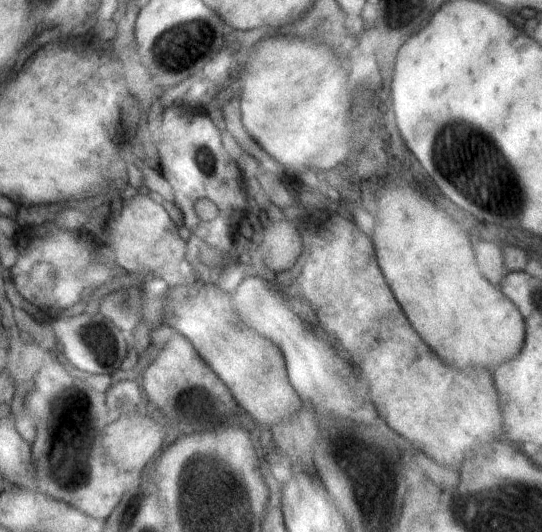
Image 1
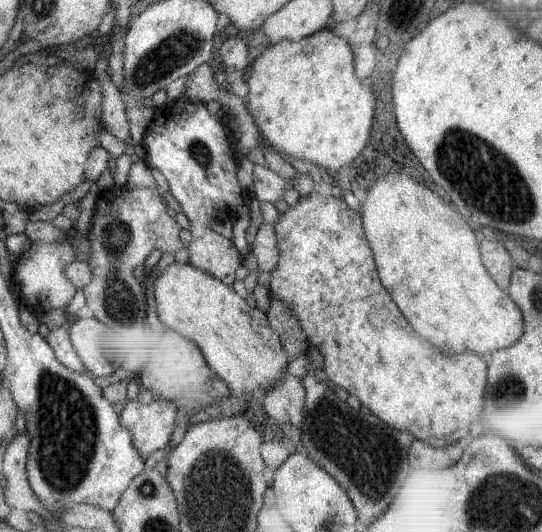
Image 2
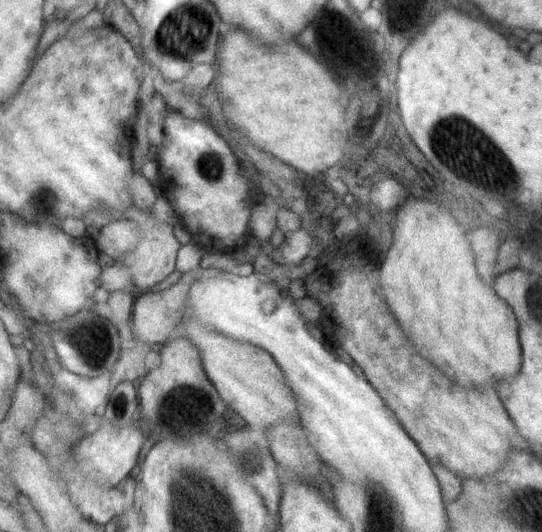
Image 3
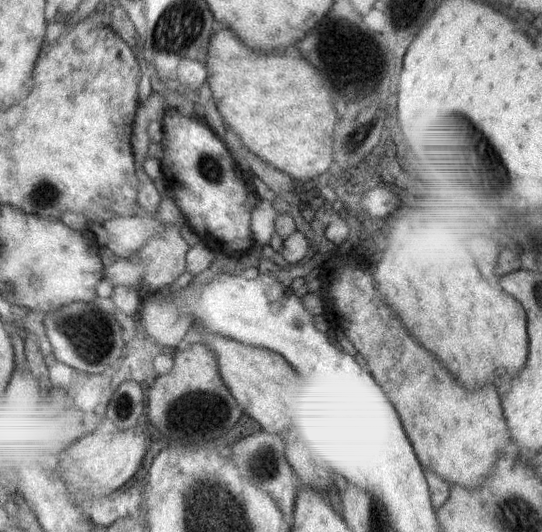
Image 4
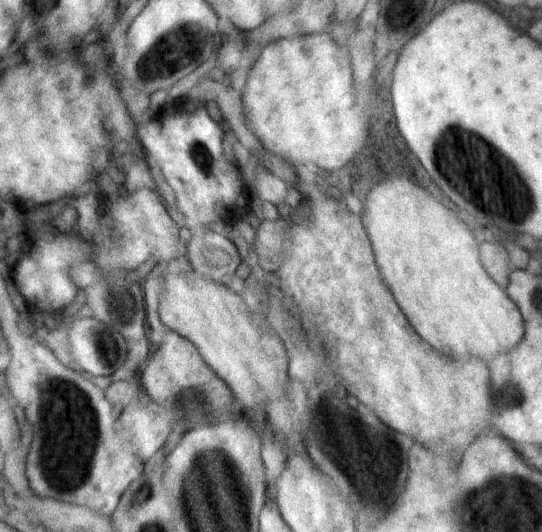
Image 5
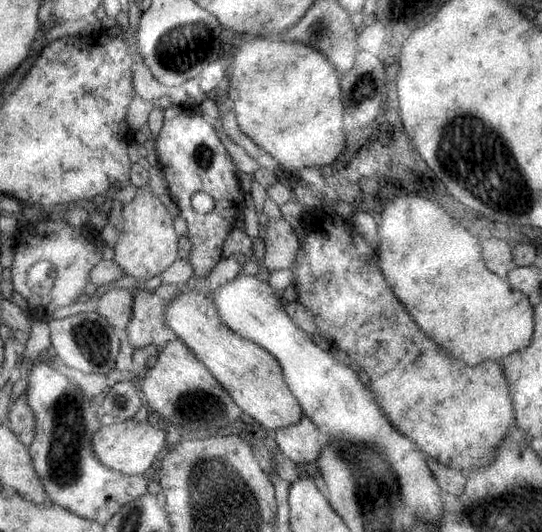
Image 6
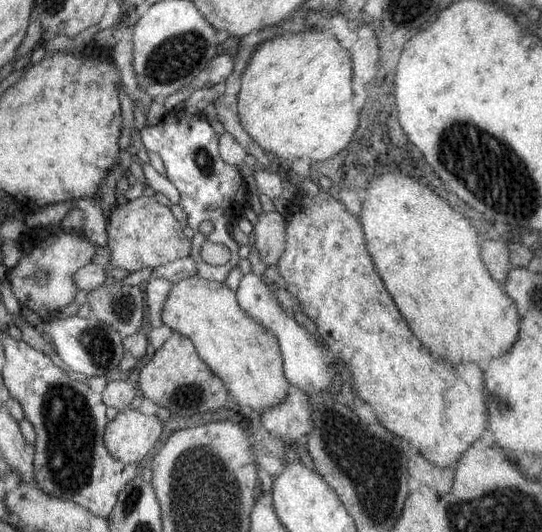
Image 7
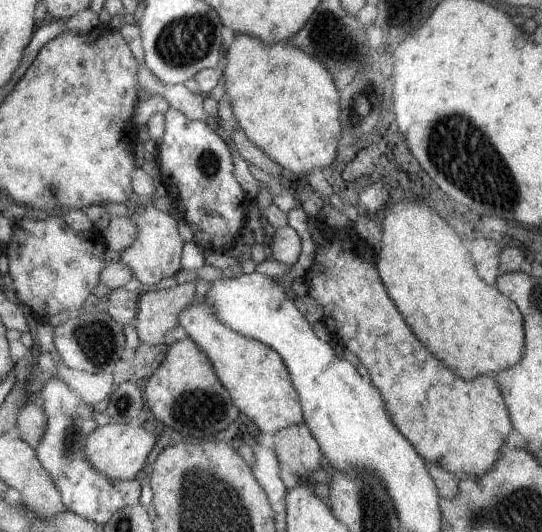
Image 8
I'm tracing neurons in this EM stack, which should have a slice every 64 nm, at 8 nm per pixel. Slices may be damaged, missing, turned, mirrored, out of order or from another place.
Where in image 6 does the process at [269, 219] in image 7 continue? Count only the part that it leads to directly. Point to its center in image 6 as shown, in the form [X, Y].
[281, 245]

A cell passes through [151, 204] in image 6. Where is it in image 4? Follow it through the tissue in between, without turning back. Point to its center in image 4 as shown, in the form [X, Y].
[166, 257]

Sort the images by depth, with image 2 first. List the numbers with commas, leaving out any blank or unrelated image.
2, 5, 7, 1, 6, 8, 3, 4

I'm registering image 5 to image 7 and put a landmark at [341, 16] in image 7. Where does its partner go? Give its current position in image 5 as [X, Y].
[339, 22]

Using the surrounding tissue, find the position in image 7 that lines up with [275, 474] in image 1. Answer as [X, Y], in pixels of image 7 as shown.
[269, 471]

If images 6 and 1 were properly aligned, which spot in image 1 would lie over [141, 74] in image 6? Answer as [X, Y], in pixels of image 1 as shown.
[139, 72]

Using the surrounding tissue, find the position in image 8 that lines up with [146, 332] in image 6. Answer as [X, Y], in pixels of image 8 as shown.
[153, 332]

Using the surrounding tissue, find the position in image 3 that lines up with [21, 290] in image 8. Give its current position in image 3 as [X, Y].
[18, 295]

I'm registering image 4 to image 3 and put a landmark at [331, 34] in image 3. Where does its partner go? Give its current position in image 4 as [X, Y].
[333, 41]

